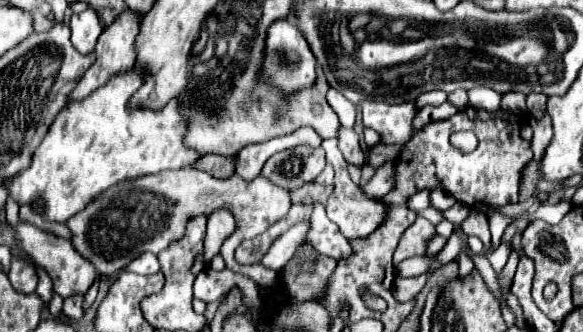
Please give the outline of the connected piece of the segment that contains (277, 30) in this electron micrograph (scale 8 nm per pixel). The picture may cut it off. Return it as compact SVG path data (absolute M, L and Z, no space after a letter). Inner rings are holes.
M278 20L268 28L264 76L266 80L274 80L274 84L282 90L282 94L286 90L294 92L298 88L310 86L316 80L316 58L310 46L306 44L306 38L302 38L302 32L290 20Z

